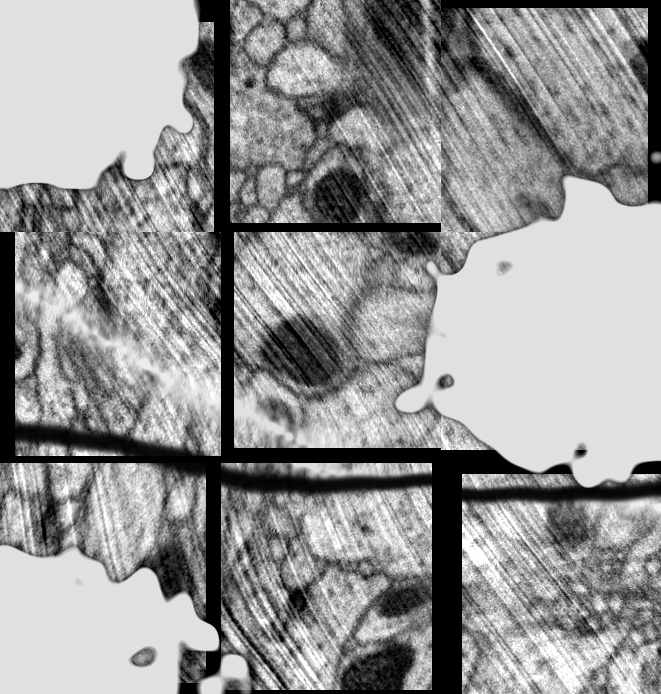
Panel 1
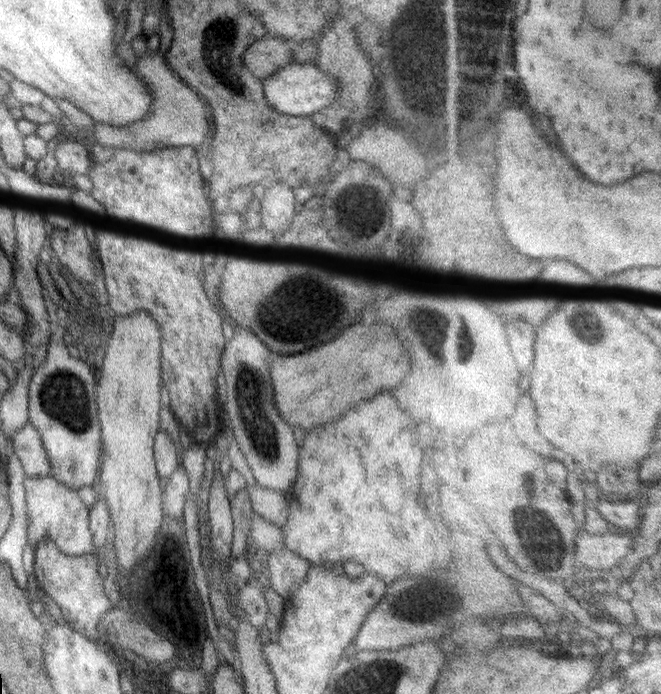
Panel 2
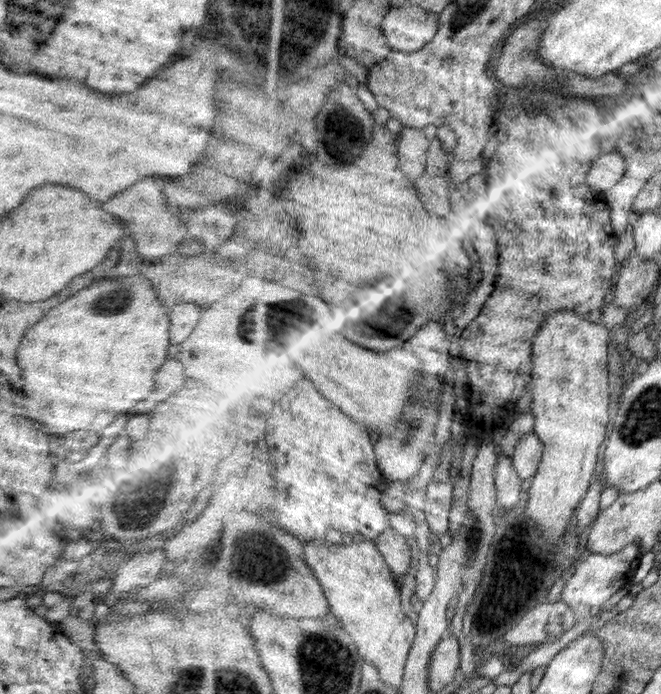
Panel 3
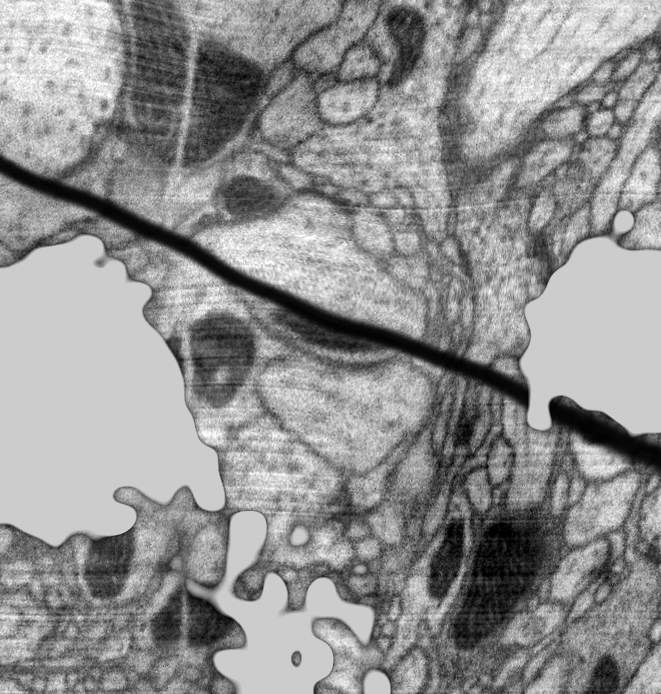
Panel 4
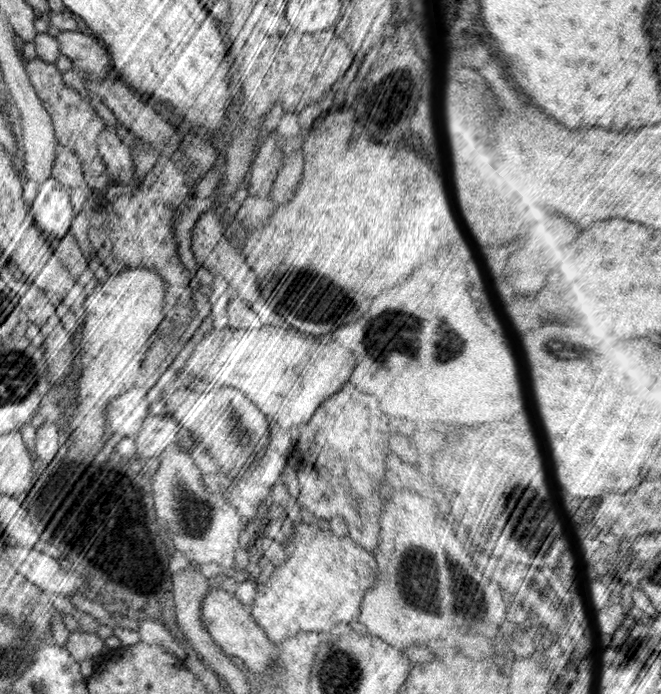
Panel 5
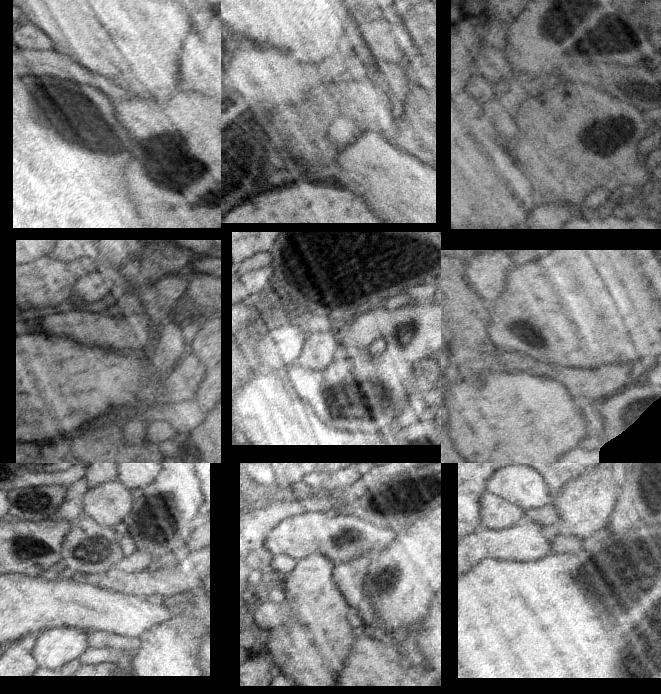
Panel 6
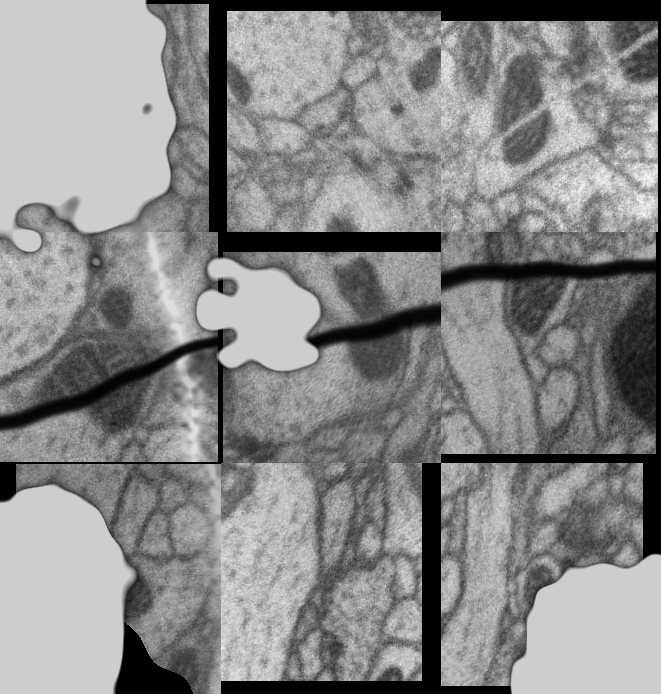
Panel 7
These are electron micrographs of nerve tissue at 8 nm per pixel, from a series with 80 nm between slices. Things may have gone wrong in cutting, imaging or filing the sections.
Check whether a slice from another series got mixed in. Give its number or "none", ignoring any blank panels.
none

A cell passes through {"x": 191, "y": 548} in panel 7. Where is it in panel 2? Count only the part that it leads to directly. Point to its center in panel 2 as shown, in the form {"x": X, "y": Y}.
{"x": 299, "y": 90}

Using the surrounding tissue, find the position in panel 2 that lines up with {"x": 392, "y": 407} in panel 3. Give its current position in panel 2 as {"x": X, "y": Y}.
{"x": 279, "y": 411}

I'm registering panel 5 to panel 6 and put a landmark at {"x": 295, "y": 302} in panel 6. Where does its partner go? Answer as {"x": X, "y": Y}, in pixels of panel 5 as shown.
{"x": 92, "y": 448}

